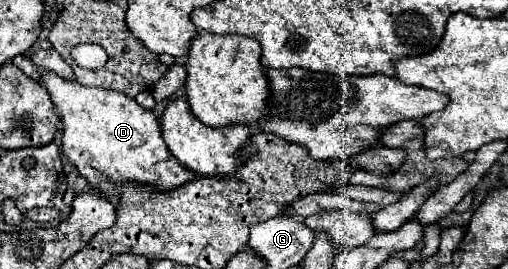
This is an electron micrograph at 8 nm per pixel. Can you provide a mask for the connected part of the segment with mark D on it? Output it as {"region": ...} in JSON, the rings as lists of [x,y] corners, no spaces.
{"region":[[[43,73],[41,83],[47,87],[51,101],[63,125],[63,153],[77,171],[91,183],[141,181],[161,191],[183,185],[197,175],[177,163],[161,139],[157,117],[143,109],[135,99],[119,91],[85,87],[77,81],[63,81],[55,73]]]}

